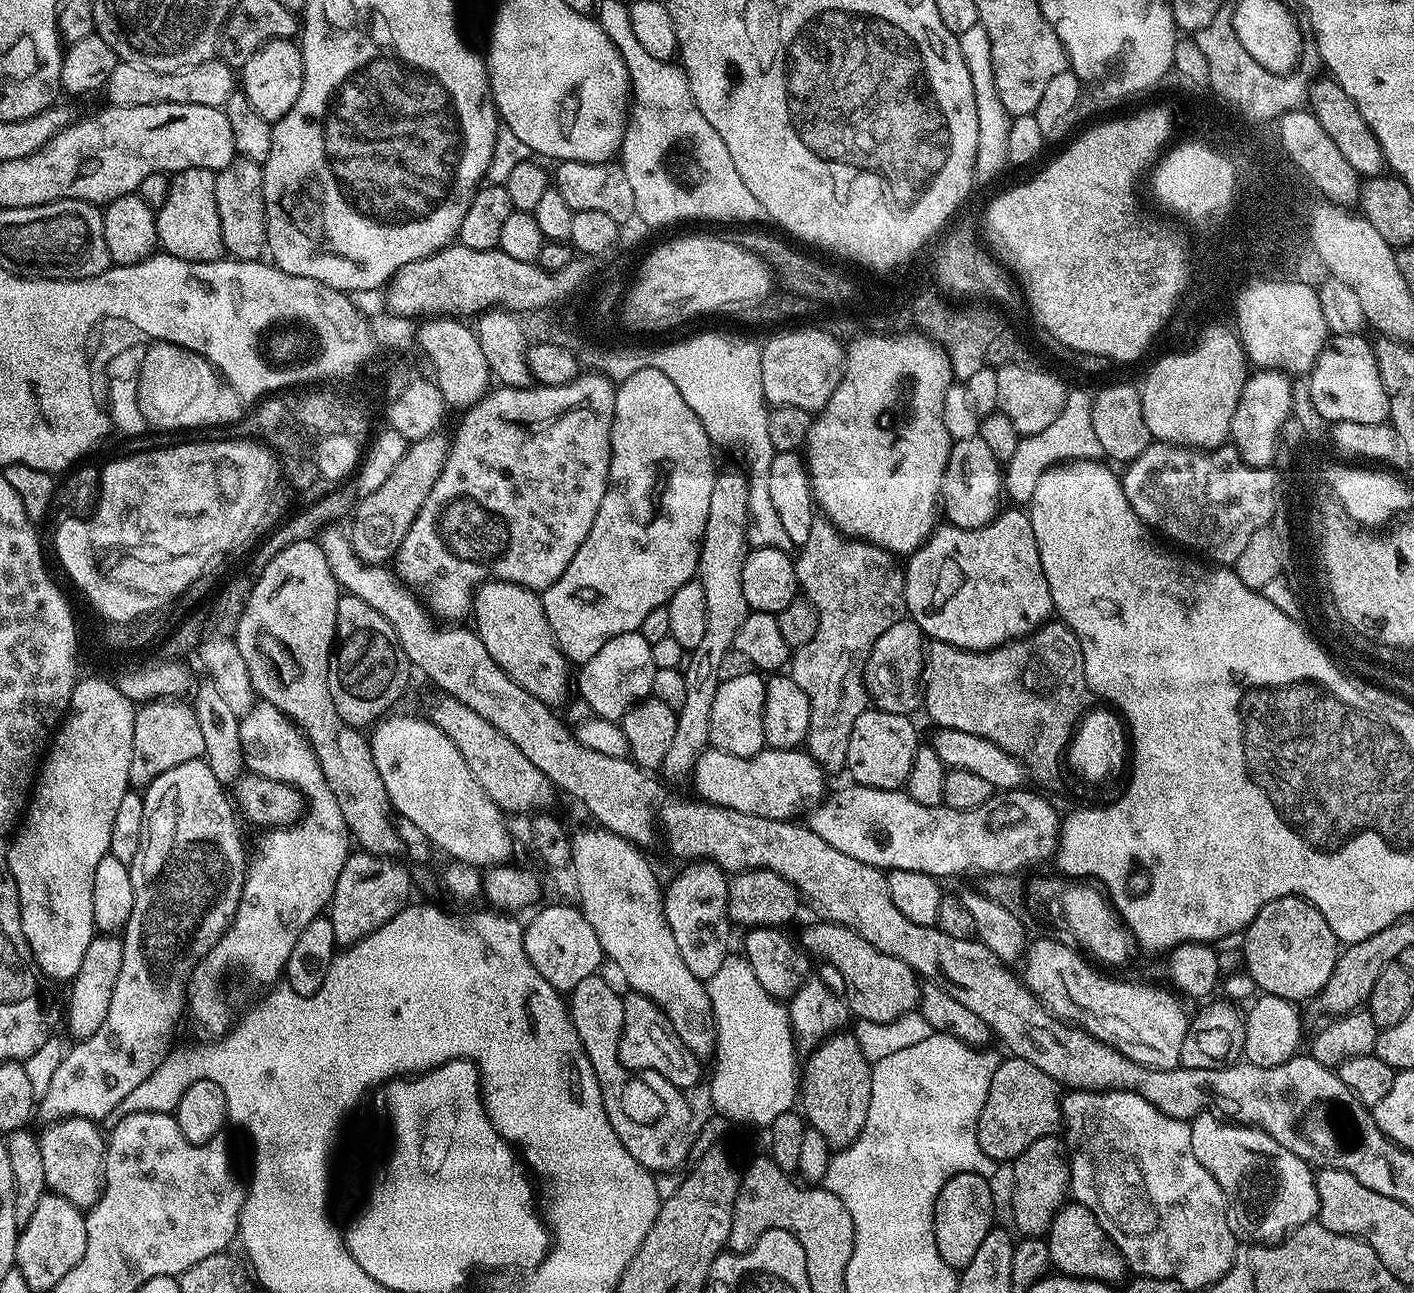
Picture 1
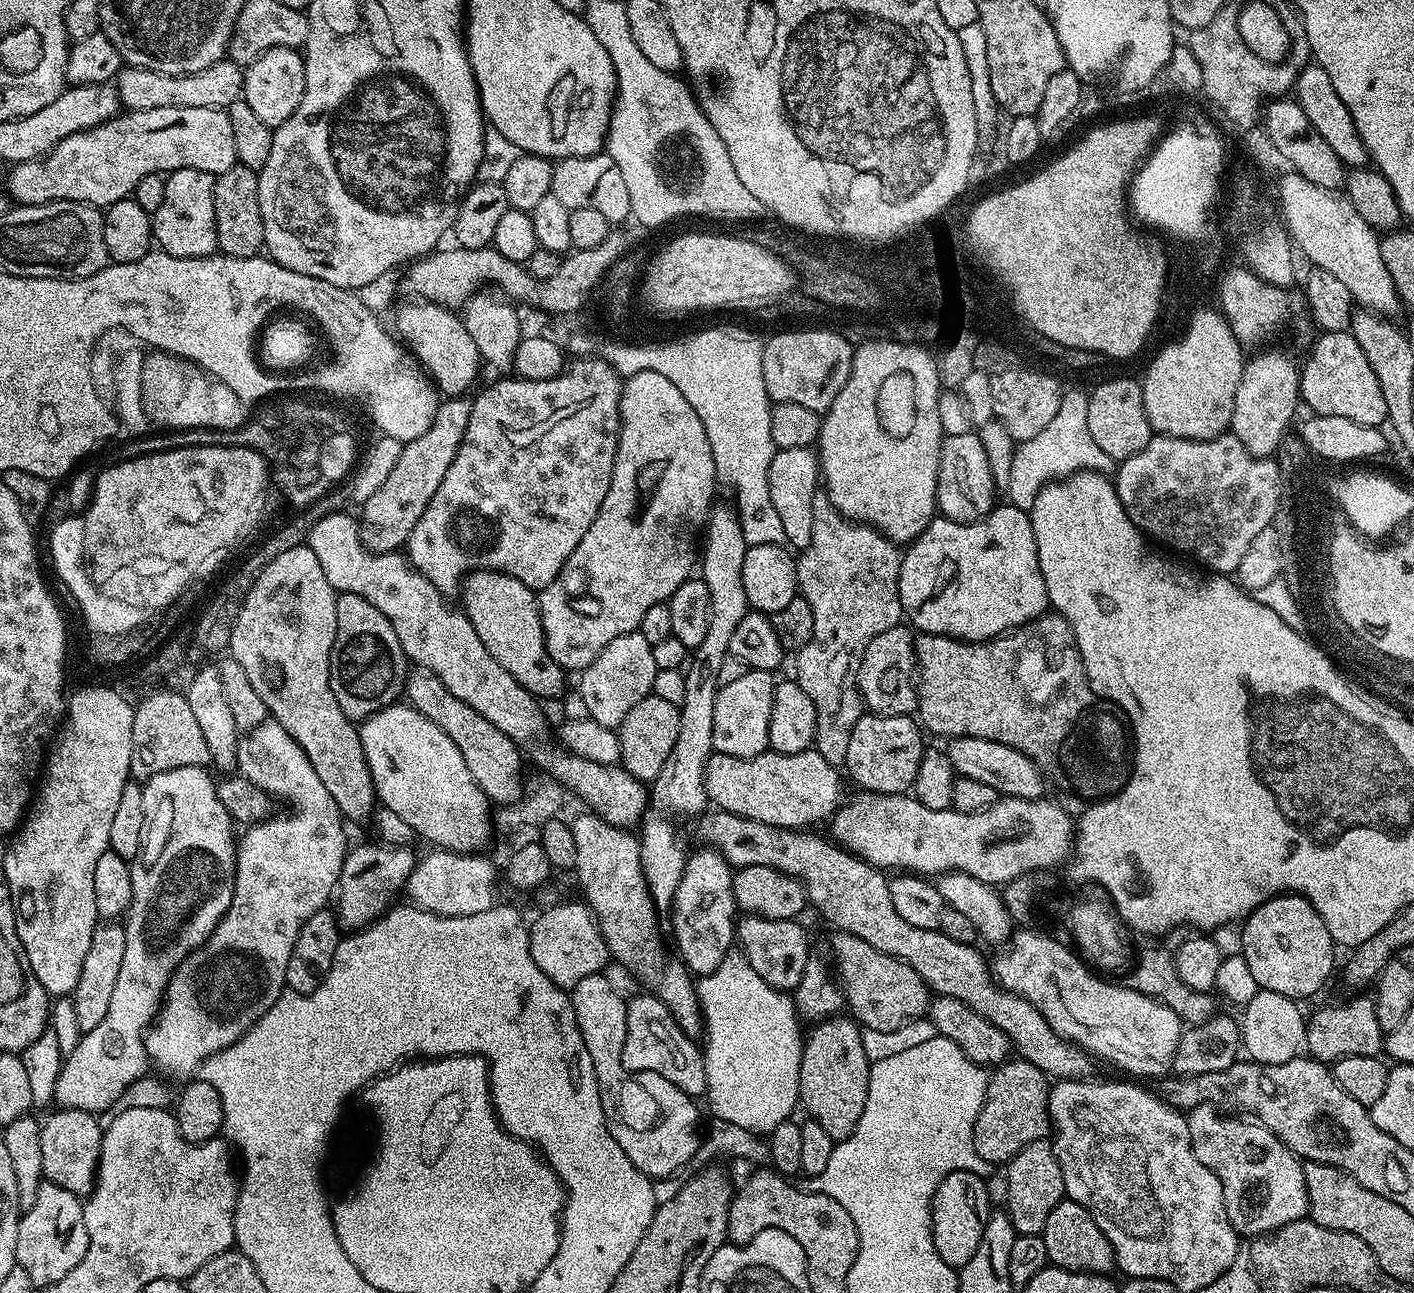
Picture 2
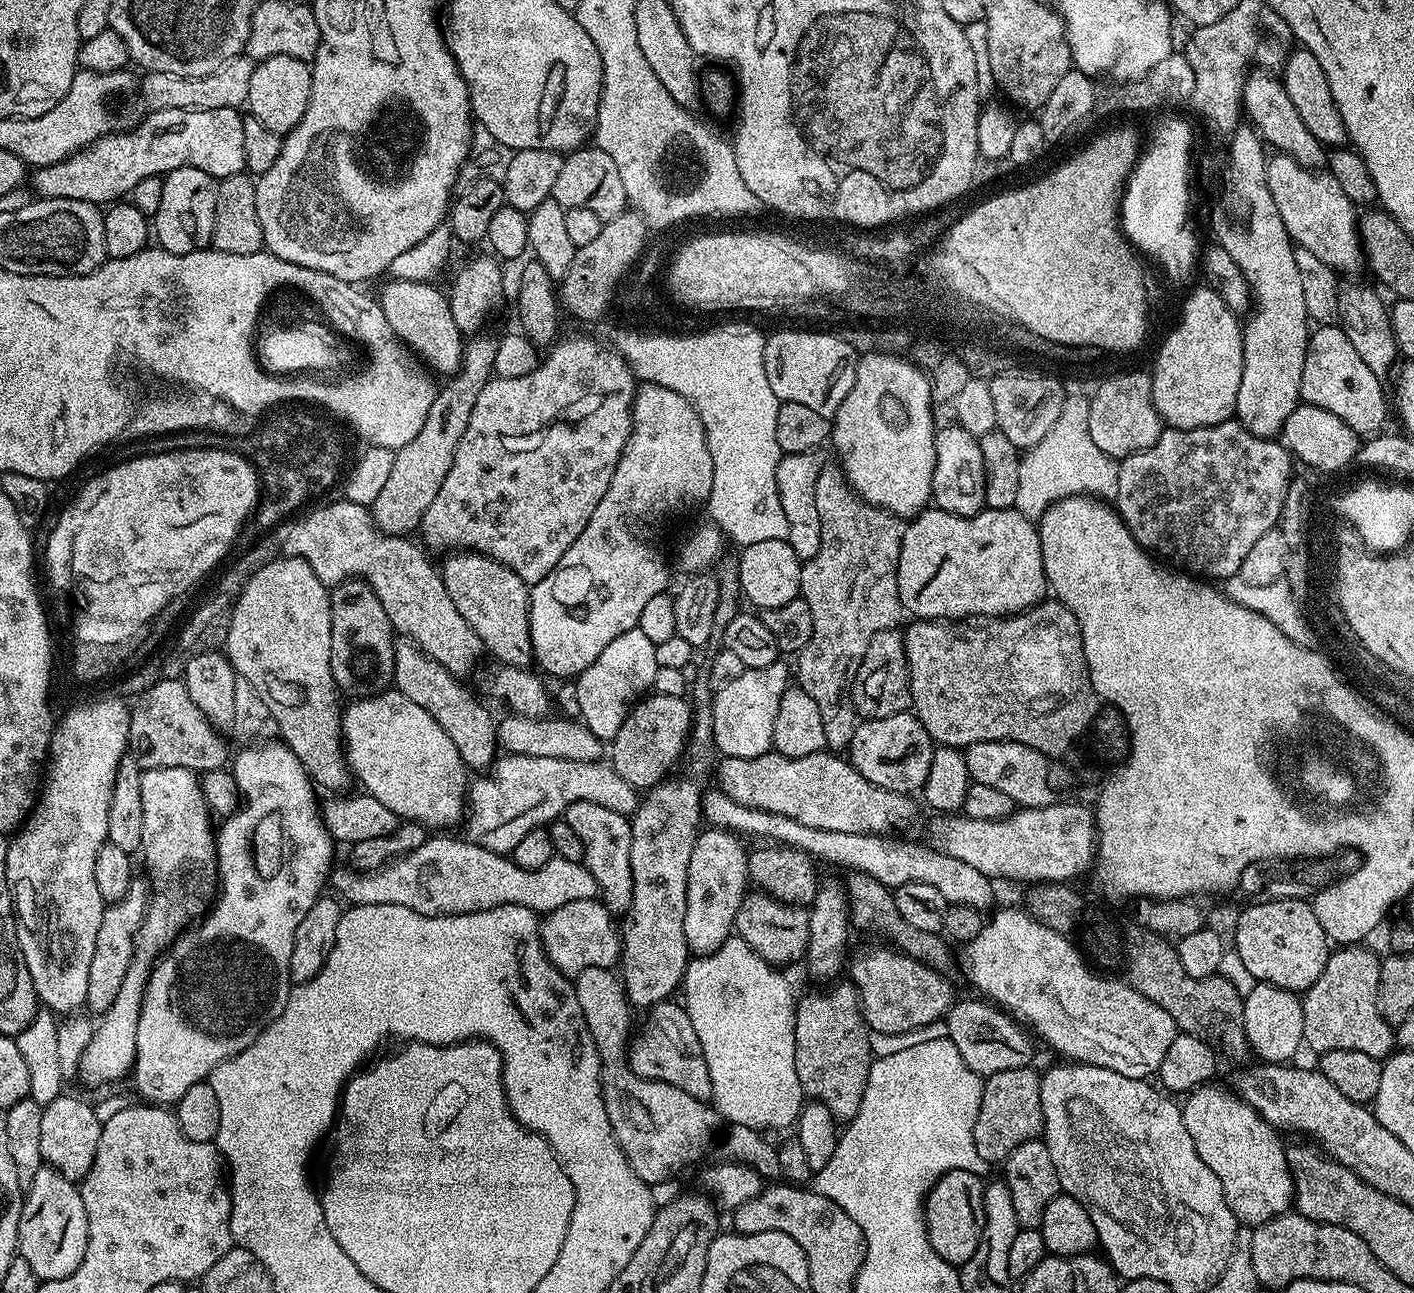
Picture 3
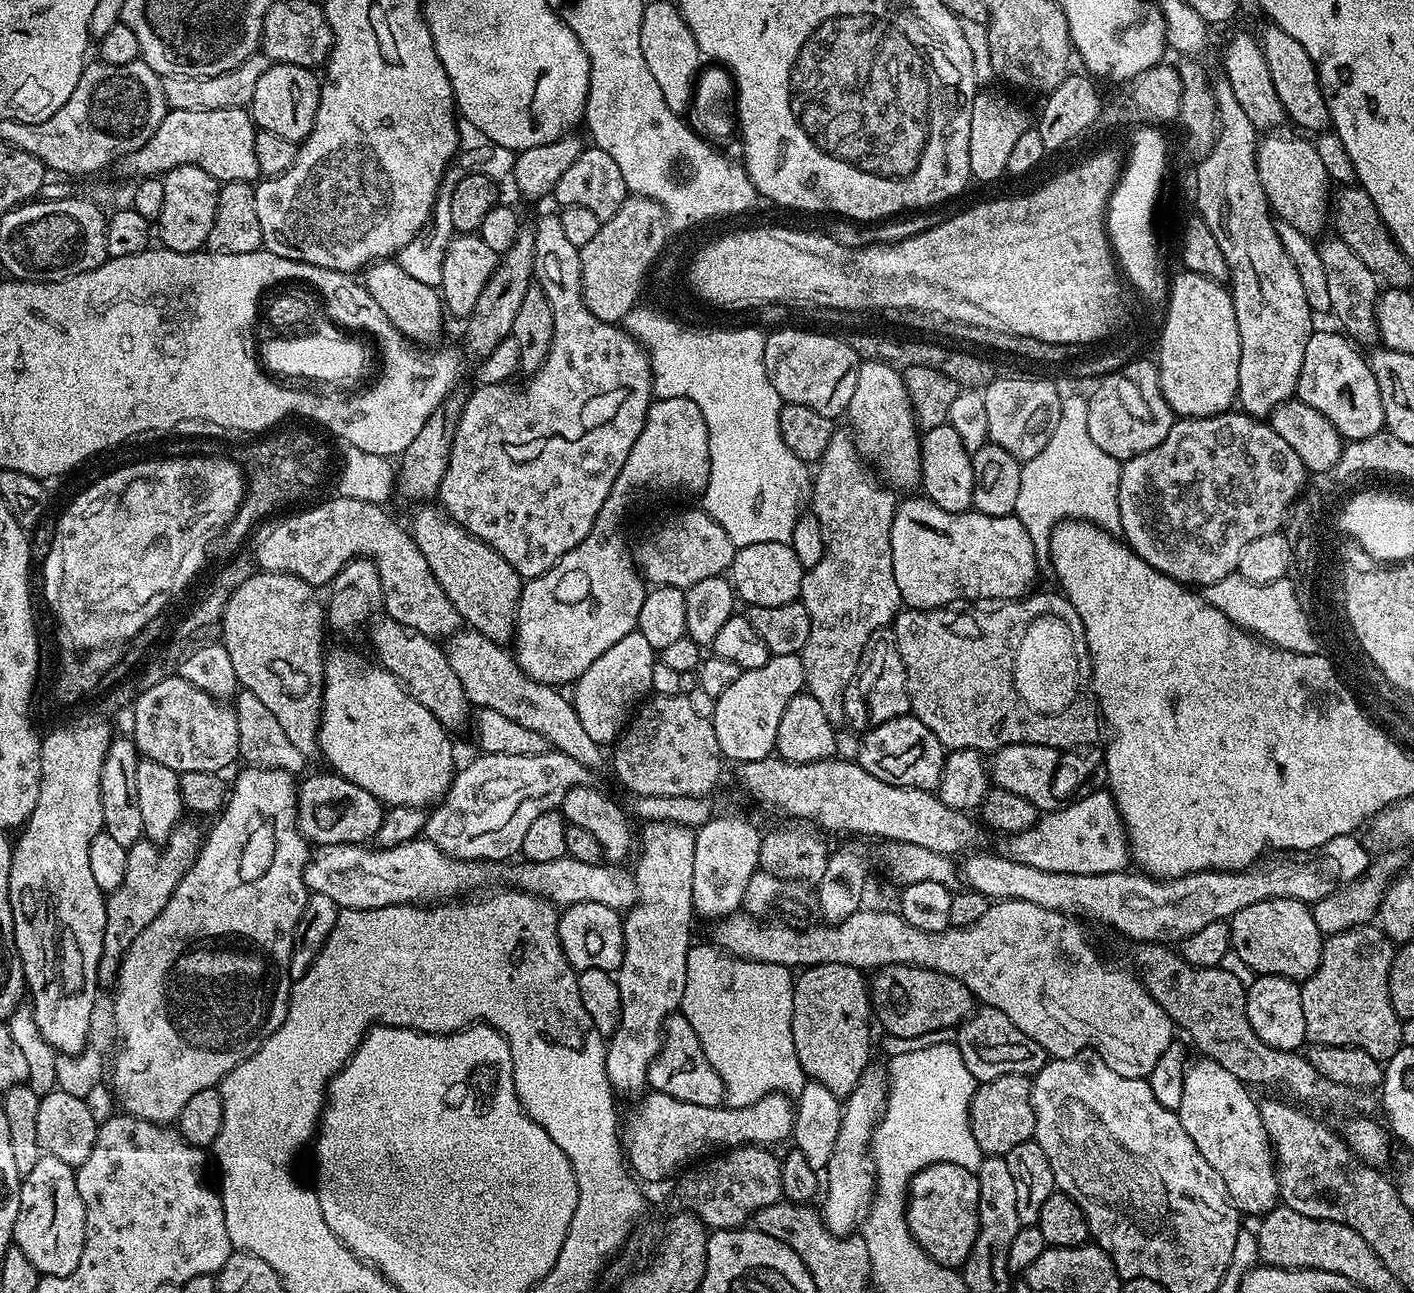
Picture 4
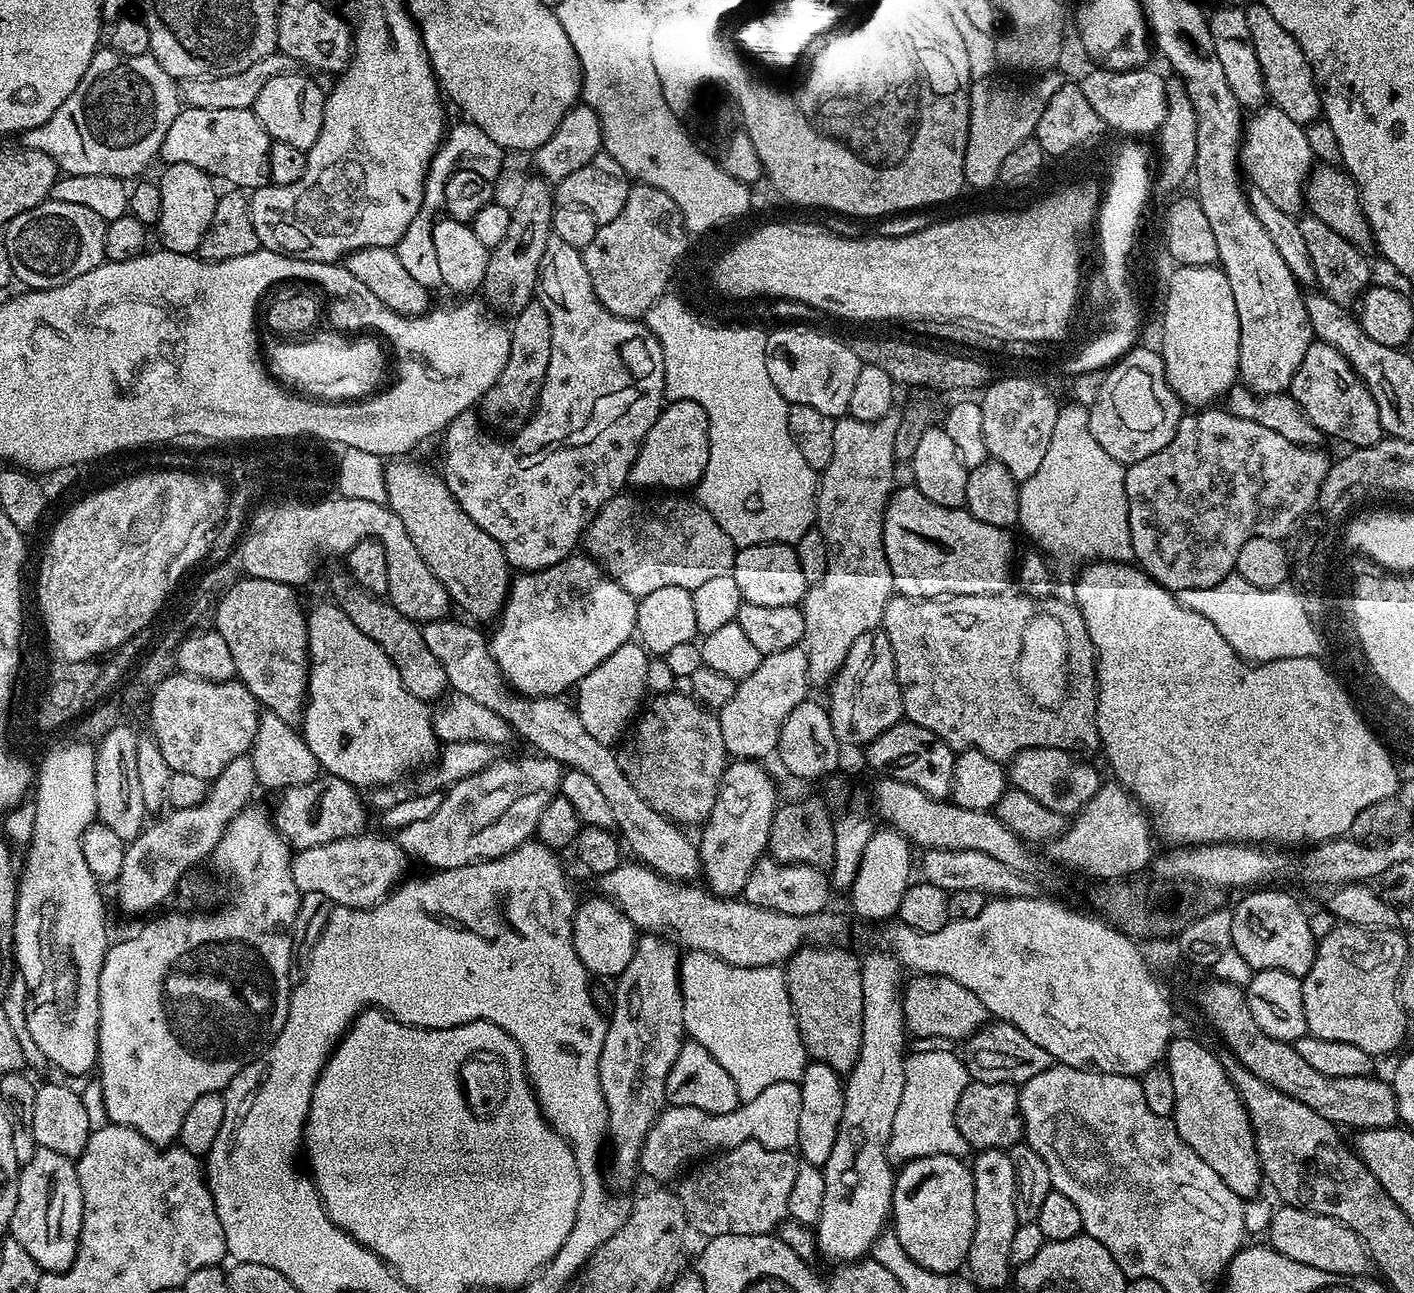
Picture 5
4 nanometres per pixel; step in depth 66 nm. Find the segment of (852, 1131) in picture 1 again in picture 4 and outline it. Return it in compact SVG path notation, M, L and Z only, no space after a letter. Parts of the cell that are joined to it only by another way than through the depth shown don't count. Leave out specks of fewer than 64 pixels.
M813 964L805 967L792 985L792 1029L798 1062L809 1081L826 1086L830 1094L841 1098L851 1095L870 1067L874 1009L870 984L864 976L865 973L854 966Z

